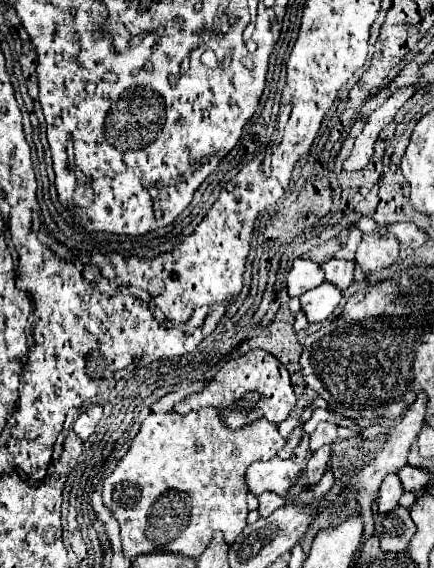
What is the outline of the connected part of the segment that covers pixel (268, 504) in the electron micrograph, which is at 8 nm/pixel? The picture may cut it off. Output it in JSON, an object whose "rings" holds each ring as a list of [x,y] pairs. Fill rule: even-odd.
{"rings":[[[265,492],[265,494],[259,496],[259,512],[261,512],[263,518],[267,518],[273,510],[277,510],[283,504],[287,504],[287,498],[285,496],[271,494],[271,492]]]}

